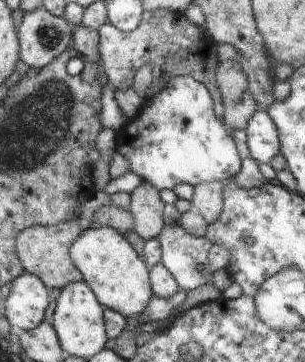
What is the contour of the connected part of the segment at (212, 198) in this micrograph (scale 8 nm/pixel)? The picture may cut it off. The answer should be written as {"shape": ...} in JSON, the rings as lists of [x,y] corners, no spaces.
{"shape":[[[207,182],[194,186],[194,193],[190,201],[193,209],[201,214],[207,224],[215,222],[223,208],[224,182]]]}

